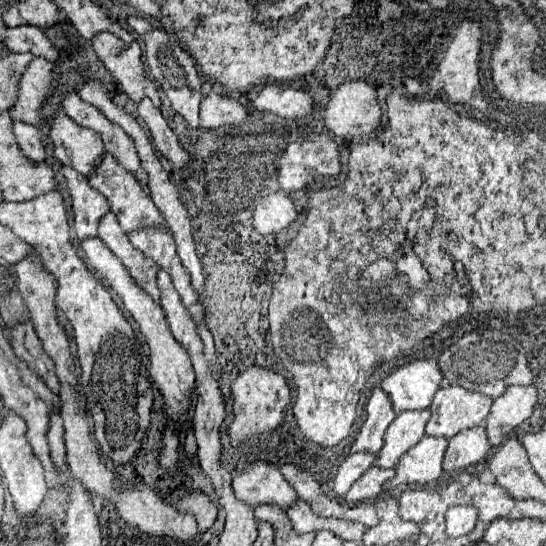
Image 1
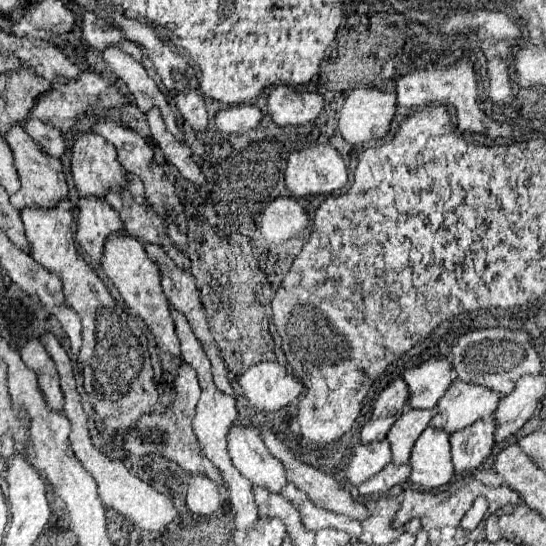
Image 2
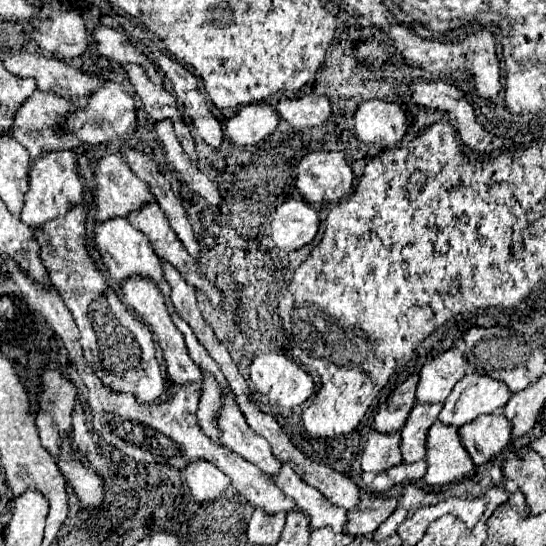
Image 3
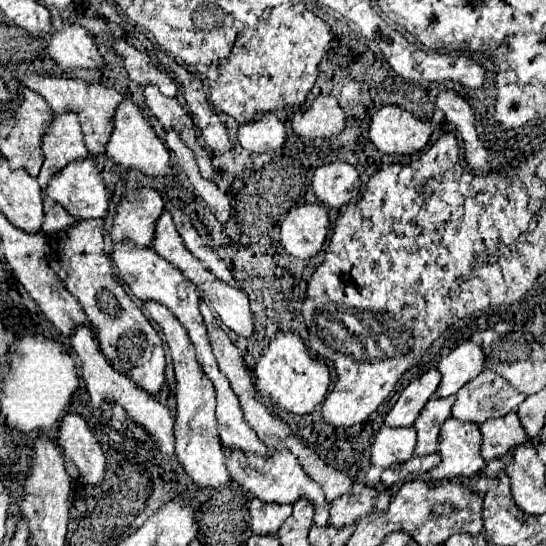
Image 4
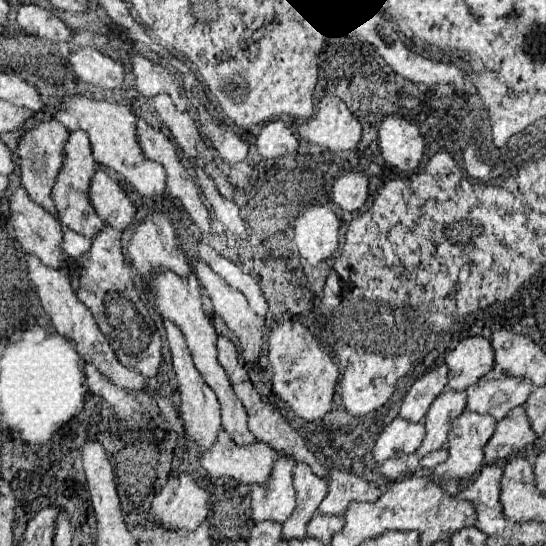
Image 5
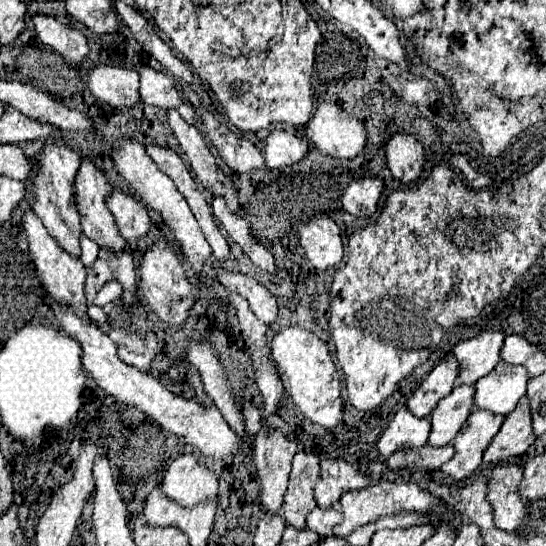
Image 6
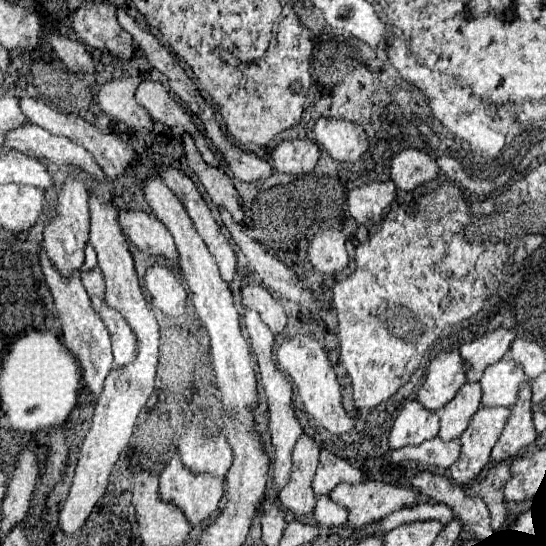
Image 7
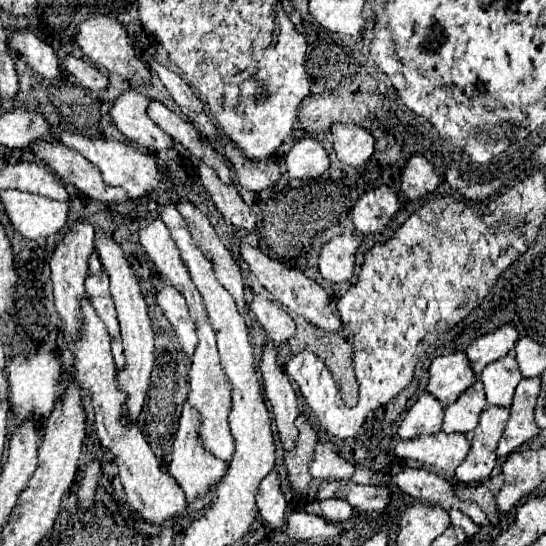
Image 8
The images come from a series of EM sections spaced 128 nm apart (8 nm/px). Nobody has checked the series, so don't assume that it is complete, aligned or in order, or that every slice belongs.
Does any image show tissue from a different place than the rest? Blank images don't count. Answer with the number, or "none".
none

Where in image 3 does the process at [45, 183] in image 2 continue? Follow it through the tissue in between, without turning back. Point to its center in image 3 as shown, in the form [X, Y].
[55, 188]

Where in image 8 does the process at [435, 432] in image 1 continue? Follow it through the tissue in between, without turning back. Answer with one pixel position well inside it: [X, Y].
[501, 379]

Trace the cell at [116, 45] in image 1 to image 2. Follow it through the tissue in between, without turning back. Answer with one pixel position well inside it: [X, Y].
[148, 96]

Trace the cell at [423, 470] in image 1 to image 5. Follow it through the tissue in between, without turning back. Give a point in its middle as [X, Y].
[472, 431]

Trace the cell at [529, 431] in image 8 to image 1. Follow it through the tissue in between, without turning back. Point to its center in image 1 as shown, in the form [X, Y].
[468, 448]

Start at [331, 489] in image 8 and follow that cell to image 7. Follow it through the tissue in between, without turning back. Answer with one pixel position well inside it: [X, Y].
[370, 502]

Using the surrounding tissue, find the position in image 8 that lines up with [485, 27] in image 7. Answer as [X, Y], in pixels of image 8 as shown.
[485, 27]

